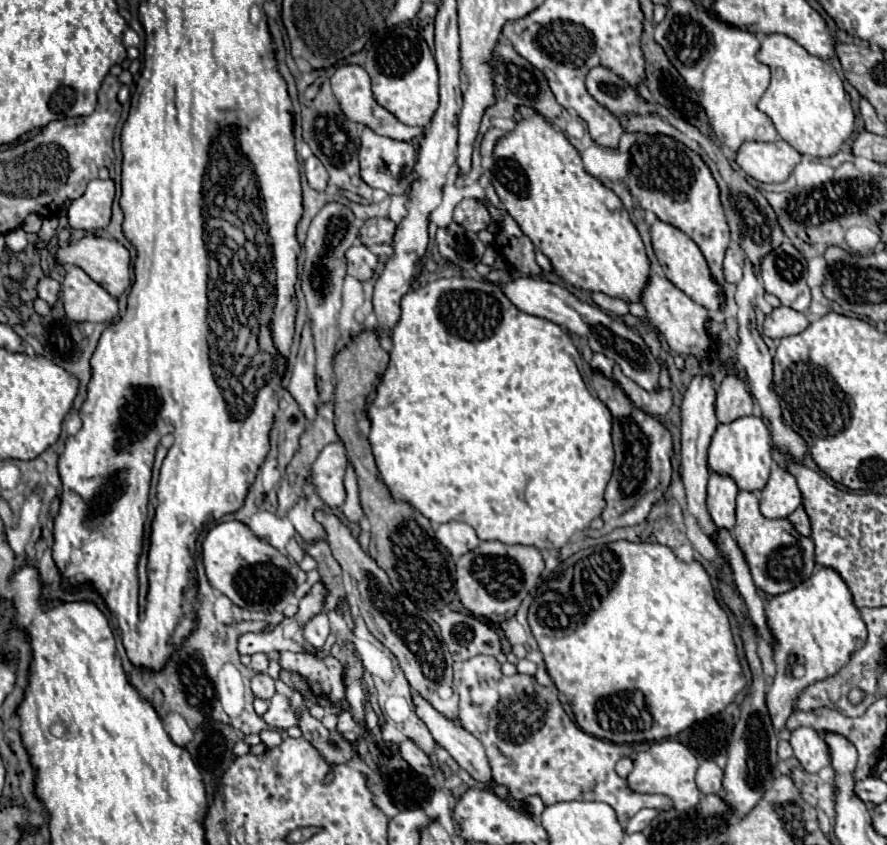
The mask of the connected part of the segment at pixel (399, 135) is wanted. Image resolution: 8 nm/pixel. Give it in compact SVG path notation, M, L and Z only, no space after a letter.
M341 65L333 77L331 77L331 89L333 89L333 95L335 99L339 101L341 105L341 111L345 111L345 115L349 119L353 119L355 123L363 123L363 125L369 125L373 127L373 131L377 131L379 135L389 135L393 139L399 139L399 141L411 141L423 135L423 127L412 127L401 123L395 115L391 115L387 109L383 109L375 99L373 99L373 93L371 93L371 81L369 81L369 75L367 71L361 67L361 65Z

